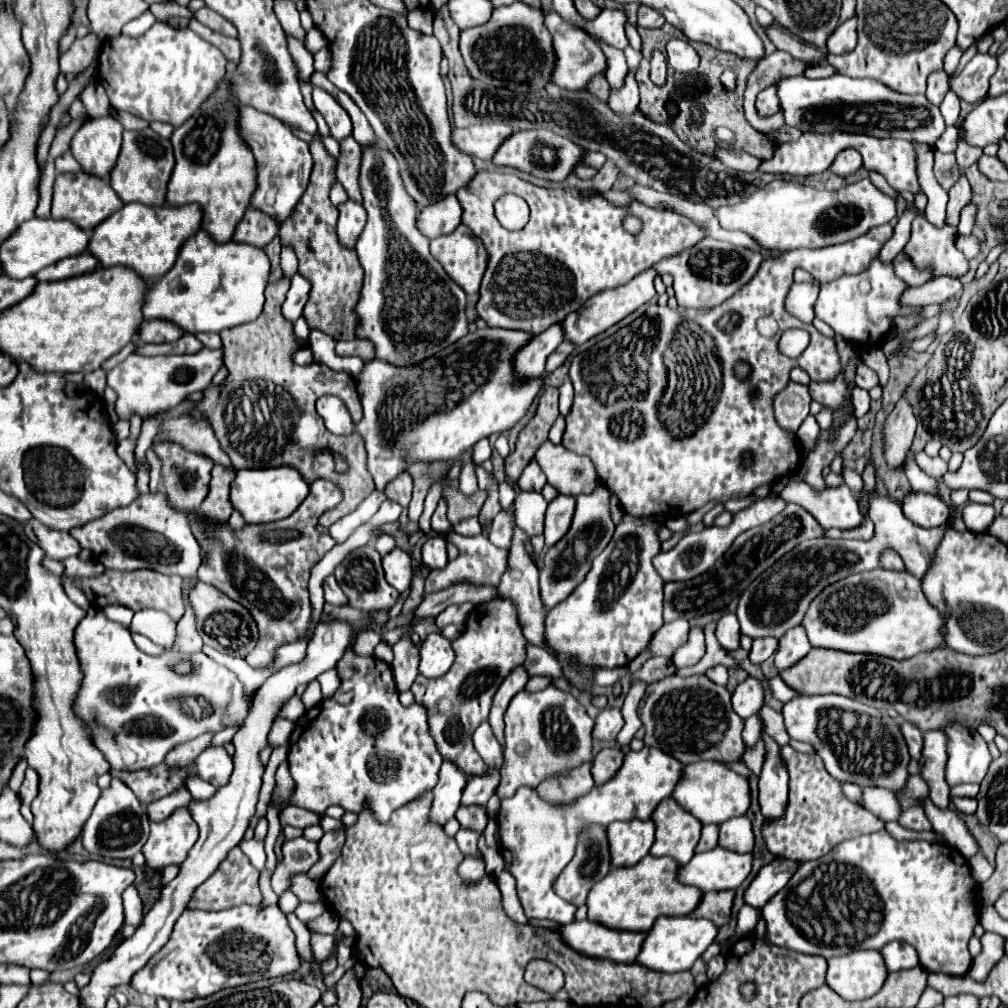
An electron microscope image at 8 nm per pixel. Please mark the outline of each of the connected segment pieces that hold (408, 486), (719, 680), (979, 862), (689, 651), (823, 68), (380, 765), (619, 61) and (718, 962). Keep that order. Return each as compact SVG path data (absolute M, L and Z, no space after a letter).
M402 473L400 477L396 477L394 481L390 481L386 485L384 493L390 501L396 501L406 509L410 503L410 497L412 497L412 477L408 473Z
M714 665L714 667L710 667L710 669L706 671L706 675L708 675L708 679L714 681L716 685L726 685L726 681L728 681L728 669L726 669L724 665Z
M982 855L972 857L968 863L970 863L970 871L972 871L974 881L986 881L992 875L992 871L994 871L990 867L990 863L986 861L986 857L982 857Z
M692 627L686 645L682 645L674 653L672 661L676 663L676 667L690 667L690 665L696 665L702 659L705 652L706 645L703 629L700 627Z
M827 62L818 66L808 67L808 69L804 71L804 75L808 78L826 78L836 73L836 69Z
M354 641L348 645L348 653L344 653L340 665L336 665L336 671L340 677L340 687L336 693L314 709L306 711L296 721L296 729L290 735L288 763L294 779L294 793L280 803L280 811L288 805L296 805L314 813L324 813L330 805L340 805L346 811L360 813L362 803L370 801L374 815L380 821L388 821L394 809L400 809L416 797L432 791L438 781L442 757L428 733L426 709L422 705L402 707L390 665L374 655L354 653Z
M598 41L598 43L607 58L606 78L612 88L620 89L628 70L624 52L603 41Z
M716 955L713 959L710 959L708 963L708 979L716 979L720 973L724 971L724 955Z

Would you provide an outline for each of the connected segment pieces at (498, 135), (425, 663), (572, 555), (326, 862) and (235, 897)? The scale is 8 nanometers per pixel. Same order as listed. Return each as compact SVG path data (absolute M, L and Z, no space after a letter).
M482 123L482 125L464 127L464 129L454 129L452 143L458 149L464 149L464 153L468 153L470 157L492 159L498 145L508 135L512 135L512 127L504 123Z
M432 633L420 645L420 675L428 679L442 677L454 663L452 643L440 633Z
M604 485L596 487L592 493L584 493L576 497L576 513L566 537L562 537L554 547L544 555L544 565L540 569L540 591L548 609L564 601L578 583L582 583L584 575L592 567L592 559L598 557L614 533L614 521L610 517L610 493Z
M328 831L324 833L324 837L318 841L318 851L320 851L320 861L308 871L308 875L318 881L336 861L336 857L340 857L340 849L344 845L344 833L342 831Z
M234 847L228 857L220 863L220 867L214 871L212 877L208 877L192 895L192 901L188 903L188 907L192 909L204 909L204 911L220 911L220 909L228 909L234 905L258 905L262 901L262 893L258 889L258 877L260 873L252 867L250 859L242 853L240 847Z

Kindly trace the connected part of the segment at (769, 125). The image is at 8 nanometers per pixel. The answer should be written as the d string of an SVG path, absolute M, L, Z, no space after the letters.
M774 51L772 55L758 61L756 69L748 75L746 91L744 91L744 115L746 115L746 121L754 129L768 131L768 129L776 129L776 127L784 125L782 113L778 113L774 117L758 117L758 113L754 109L756 95L762 89L766 89L768 85L772 85L782 75L800 75L804 71L804 67L806 67L806 63L796 61L794 57L790 57L784 51Z

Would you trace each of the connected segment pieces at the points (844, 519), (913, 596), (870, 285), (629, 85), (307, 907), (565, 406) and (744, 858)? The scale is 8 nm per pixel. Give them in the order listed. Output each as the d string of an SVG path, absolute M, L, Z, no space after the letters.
M788 481L780 493L784 501L792 501L808 509L814 519L826 529L856 529L860 527L866 517L862 515L858 499L852 495L848 485L840 485L834 489L814 491L810 485L800 481Z
M882 567L864 571L864 573L854 573L834 585L828 585L812 601L810 609L802 619L802 625L814 647L828 647L828 649L838 649L848 653L870 653L870 655L892 657L898 661L914 657L916 653L948 647L942 635L942 627L946 625L946 619L924 597L924 591L920 591L920 581L912 577L908 571L888 571Z
M876 257L870 267L858 275L844 275L830 283L822 283L814 313L818 319L828 323L836 335L842 335L856 345L880 345L890 333L890 327L896 317L916 317L924 309L900 305L900 295L906 289L908 285L900 281L900 277L896 277L892 263L882 263L880 257Z
M634 71L626 75L626 83L620 91L610 91L608 107L614 111L618 117L632 117L640 101L639 87L634 79Z
M300 903L298 907L296 907L296 915L298 915L298 919L302 921L302 923L306 923L306 921L310 921L310 919L314 919L314 917L318 917L318 915L322 915L324 913L324 905L312 905L312 903Z
M570 379L564 381L564 385L560 387L560 413L566 415L572 407L572 397L574 397L574 389L572 389L572 383Z
M716 847L712 851L696 853L688 865L678 867L678 881L684 885L694 885L700 891L726 891L726 889L738 889L740 883L748 877L752 869L752 855L750 853L734 853L724 847Z

